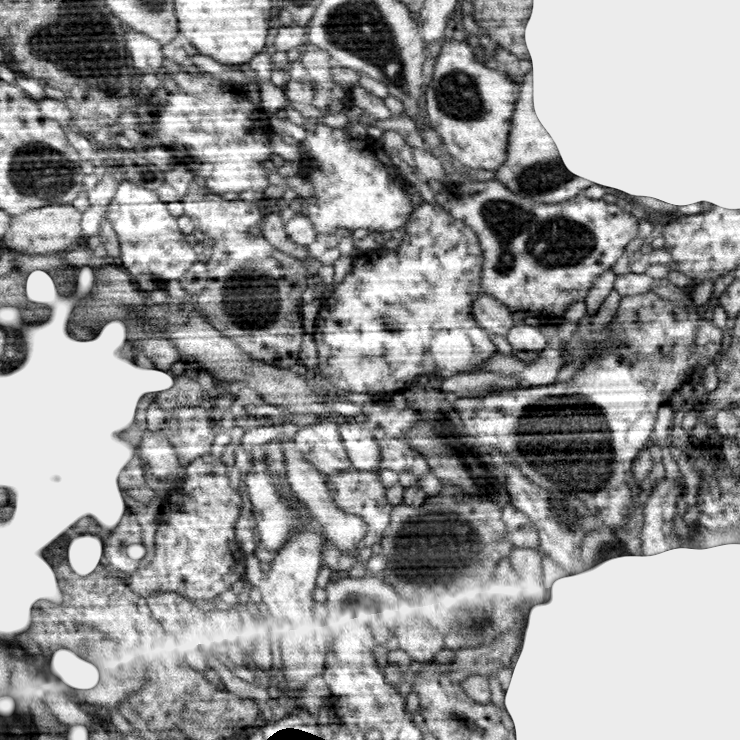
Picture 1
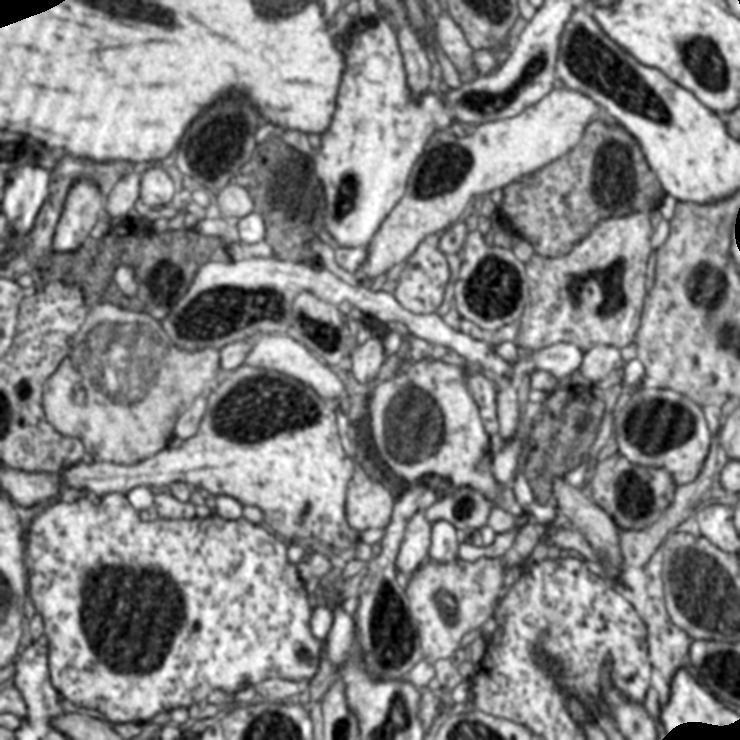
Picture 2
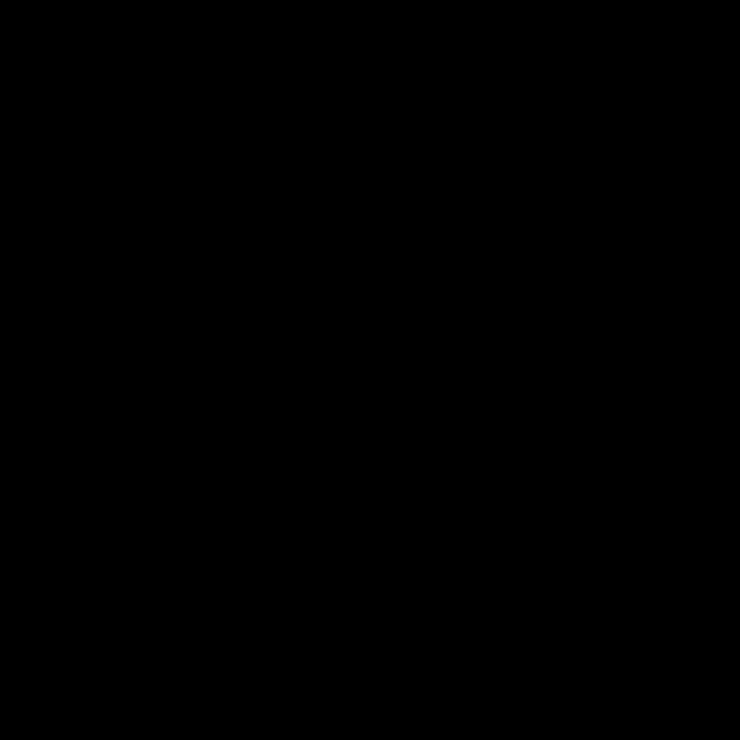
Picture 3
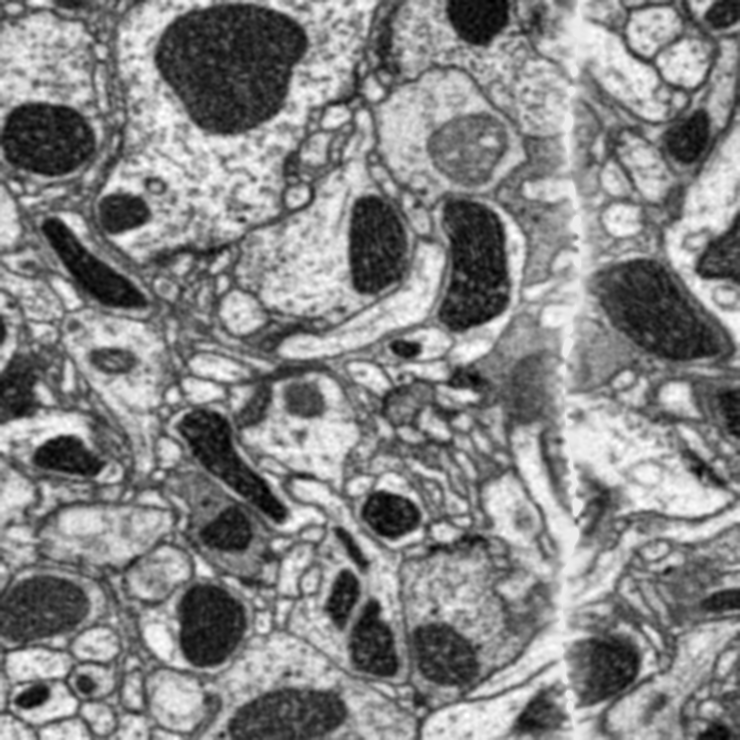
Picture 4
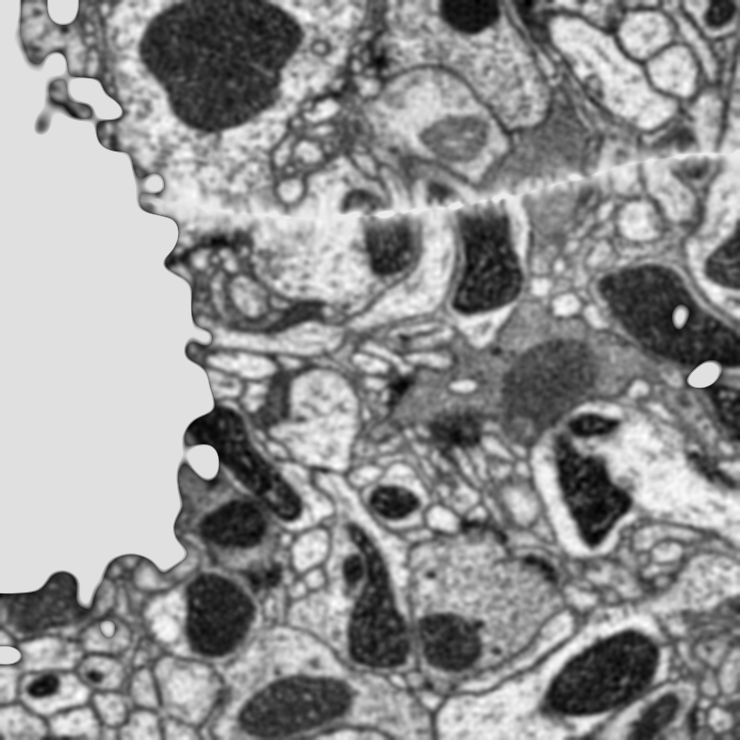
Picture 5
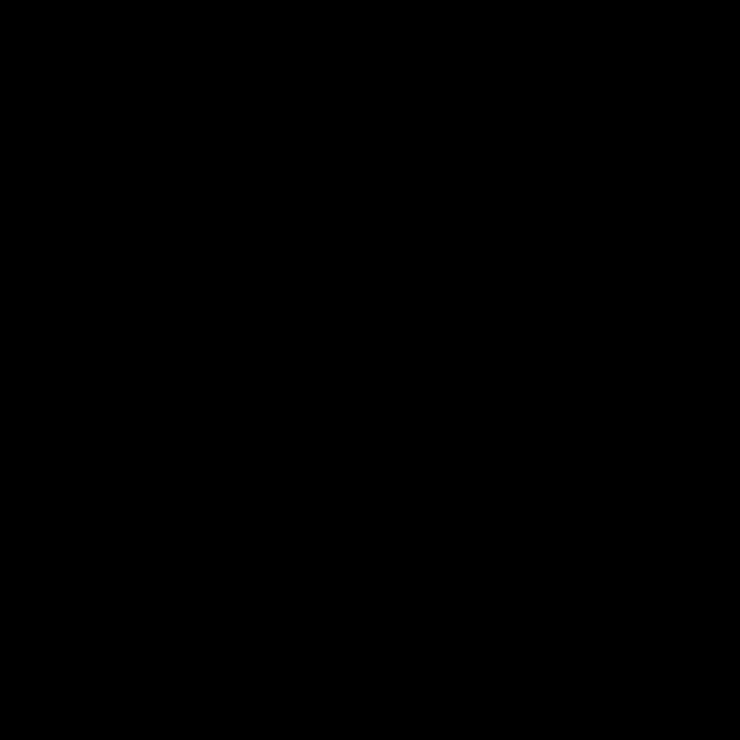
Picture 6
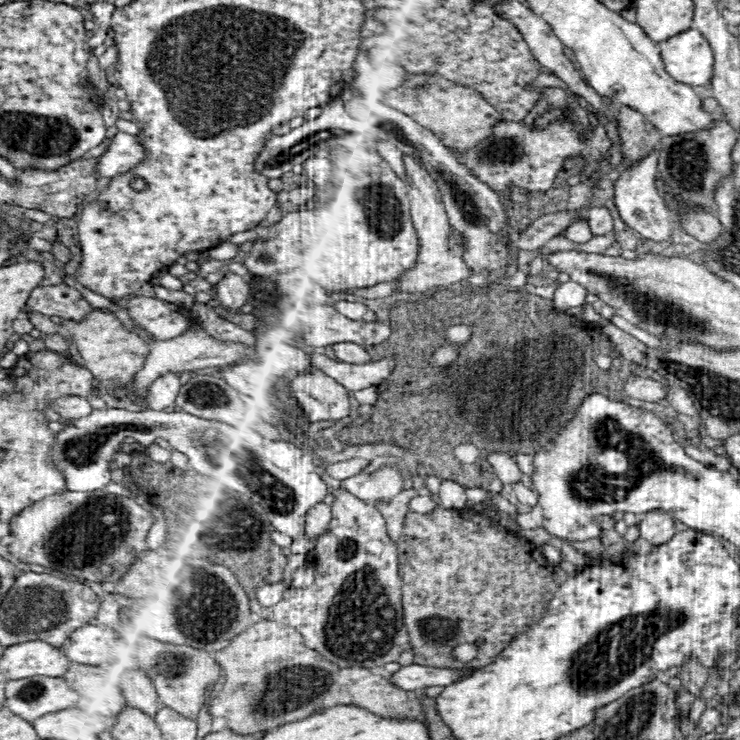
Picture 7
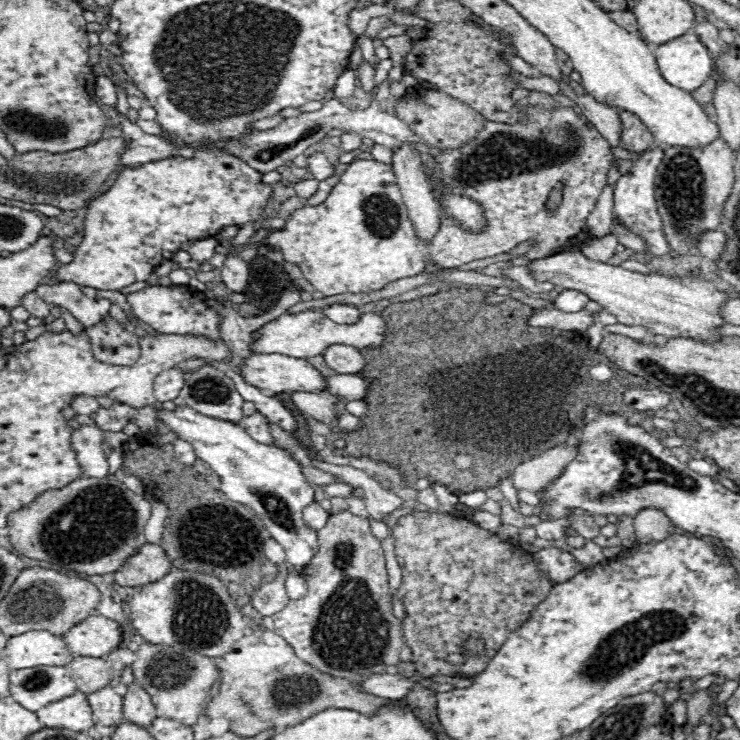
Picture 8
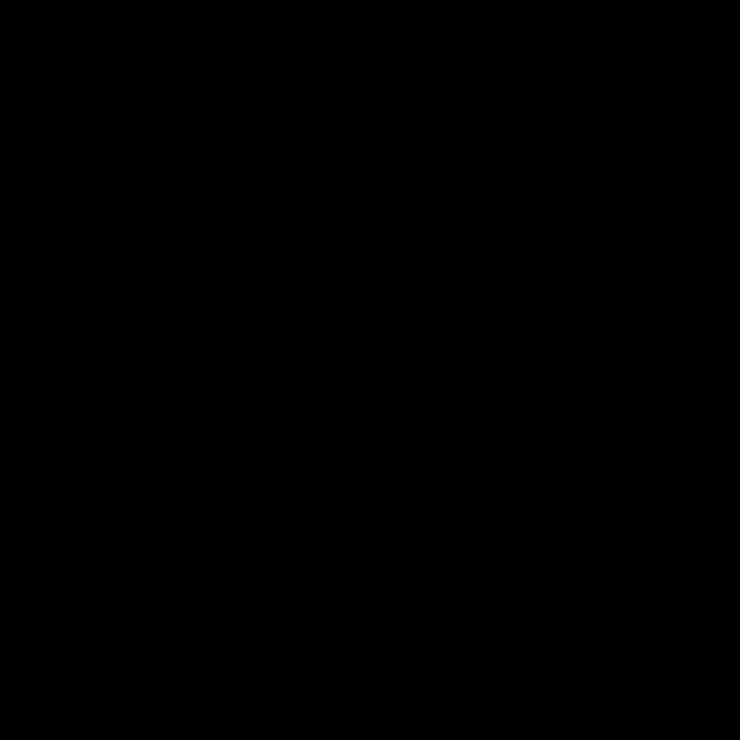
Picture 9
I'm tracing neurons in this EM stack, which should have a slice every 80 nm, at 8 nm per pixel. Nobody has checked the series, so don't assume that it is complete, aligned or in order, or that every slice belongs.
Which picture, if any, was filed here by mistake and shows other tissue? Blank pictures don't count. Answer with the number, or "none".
1

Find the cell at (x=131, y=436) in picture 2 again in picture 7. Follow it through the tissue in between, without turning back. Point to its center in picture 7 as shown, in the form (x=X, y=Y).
(x=457, y=115)

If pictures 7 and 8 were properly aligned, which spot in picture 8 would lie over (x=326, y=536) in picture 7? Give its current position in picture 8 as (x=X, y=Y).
(x=322, y=544)

